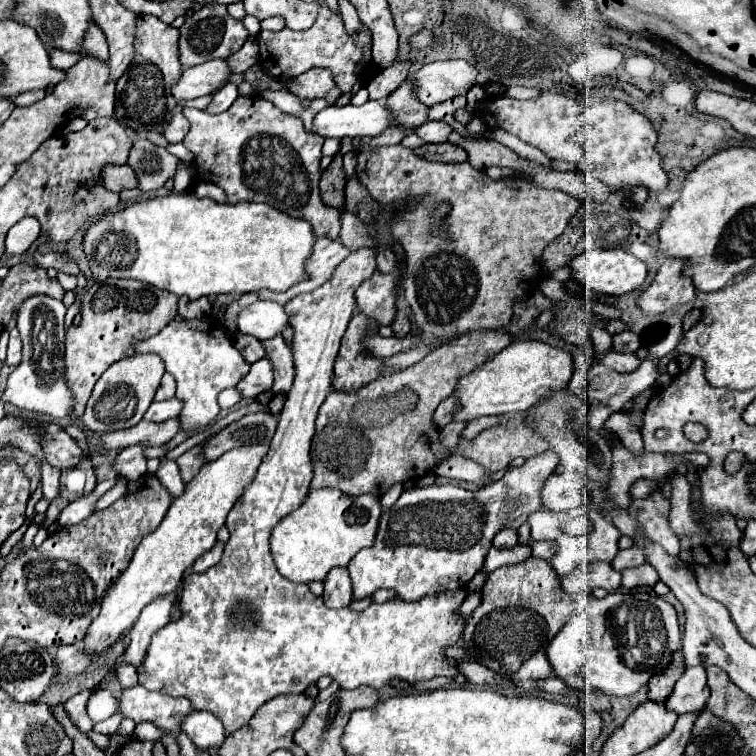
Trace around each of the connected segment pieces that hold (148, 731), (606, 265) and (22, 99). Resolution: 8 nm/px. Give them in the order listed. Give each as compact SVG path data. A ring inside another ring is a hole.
M144 721L136 725L133 738L140 741L158 741L163 734L164 731L156 727L153 723Z
M587 249L577 257L573 257L567 263L567 267L571 269L571 275L587 289L601 295L615 295L615 297L637 289L647 277L645 263L623 249Z
M37 89L37 91L25 91L25 93L17 95L17 97L13 99L13 103L15 103L15 105L19 105L19 107L29 107L29 105L33 105L33 103L41 101L41 99L43 99L43 95L45 95L45 91L43 91L43 89Z

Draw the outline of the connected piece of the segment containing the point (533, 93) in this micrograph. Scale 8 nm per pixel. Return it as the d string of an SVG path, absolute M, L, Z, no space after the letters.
M511 87L507 89L507 95L509 97L515 97L515 99L537 99L541 93L537 89L525 89L525 87Z

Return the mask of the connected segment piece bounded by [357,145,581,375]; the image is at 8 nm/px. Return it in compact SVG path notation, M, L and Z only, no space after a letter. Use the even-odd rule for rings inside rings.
M403 145L377 147L377 149L357 149L357 175L367 187L373 199L381 203L385 211L385 221L391 235L403 245L407 255L407 269L403 281L403 297L407 299L415 323L419 327L419 343L405 351L385 359L385 375L405 371L413 363L421 361L437 339L453 339L475 329L501 329L507 327L513 315L513 305L519 297L525 297L527 287L539 273L543 247L559 237L569 219L581 209L581 201L563 191L545 191L531 185L527 179L501 179L493 181L485 171L471 167L469 163L433 163L413 155L413 149ZM449 201L453 205L447 215L447 229L451 241L433 237L429 231L431 211L441 203Z

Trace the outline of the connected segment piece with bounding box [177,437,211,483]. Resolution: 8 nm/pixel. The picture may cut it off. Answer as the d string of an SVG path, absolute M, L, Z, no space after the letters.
M211 437L203 439L199 445L195 445L193 449L185 451L179 459L177 459L177 465L179 465L179 471L181 471L181 479L183 483L189 483L201 469L201 465L207 463L205 455L203 455L203 447L205 447L205 441L209 441Z

